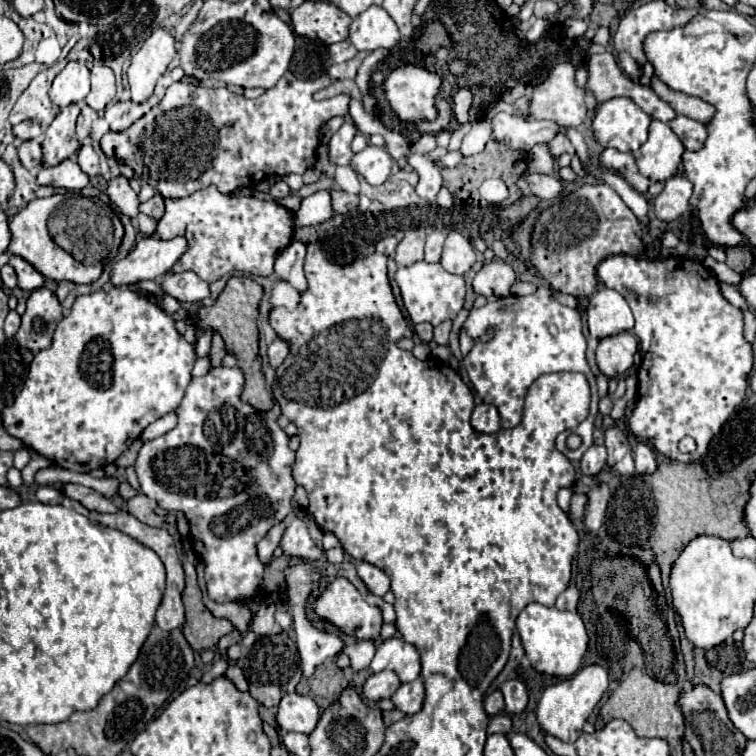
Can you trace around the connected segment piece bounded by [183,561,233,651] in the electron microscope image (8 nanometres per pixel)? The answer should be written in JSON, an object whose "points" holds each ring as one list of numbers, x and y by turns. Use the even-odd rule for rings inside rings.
{"points":[[185,561,183,569,185,569,183,603,185,603,185,619,187,619,183,633,193,649,197,651,215,649,217,641,233,631,233,625,227,619,215,619,209,613,209,609,203,605,195,567,189,561]]}

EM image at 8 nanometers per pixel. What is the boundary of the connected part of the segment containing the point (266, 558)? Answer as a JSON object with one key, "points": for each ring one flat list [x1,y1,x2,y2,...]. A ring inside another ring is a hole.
{"points":[[281,521,281,523,275,525,275,527,271,527,269,533,257,543,257,551,259,551,257,555,261,557,263,563,271,563,271,559,273,559,273,551,277,549,277,545,279,545,279,541,281,541,283,531,285,531,285,521]]}

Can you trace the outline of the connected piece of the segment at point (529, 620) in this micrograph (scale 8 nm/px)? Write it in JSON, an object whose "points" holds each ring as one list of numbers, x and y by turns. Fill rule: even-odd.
{"points":[[541,603,527,605,517,617,517,631,531,667,539,673,557,678,571,677,587,651,587,629,577,611,559,611]]}

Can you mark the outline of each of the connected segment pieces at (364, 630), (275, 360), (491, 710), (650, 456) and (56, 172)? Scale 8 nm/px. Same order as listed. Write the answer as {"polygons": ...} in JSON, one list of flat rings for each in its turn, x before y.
{"polygons":[[[337,577,325,593,315,599,315,611,319,617,331,619,333,625,351,637,375,641,381,635,381,609,365,603,361,593,345,577]],[[275,337,275,341,269,345,269,361,273,367,279,367,283,363,283,359,289,353,289,345,287,341,283,341,281,337]],[[493,691,487,699,485,699,485,711,487,715,499,715,505,713,505,701,503,701,503,693,501,691]],[[639,441,633,455,635,455,637,473,653,473,657,469,657,455,647,441]],[[65,159,55,167,43,167,37,175,37,185,53,185,71,191,81,191,83,187,87,187,87,183,89,177,79,169,73,159]]]}

